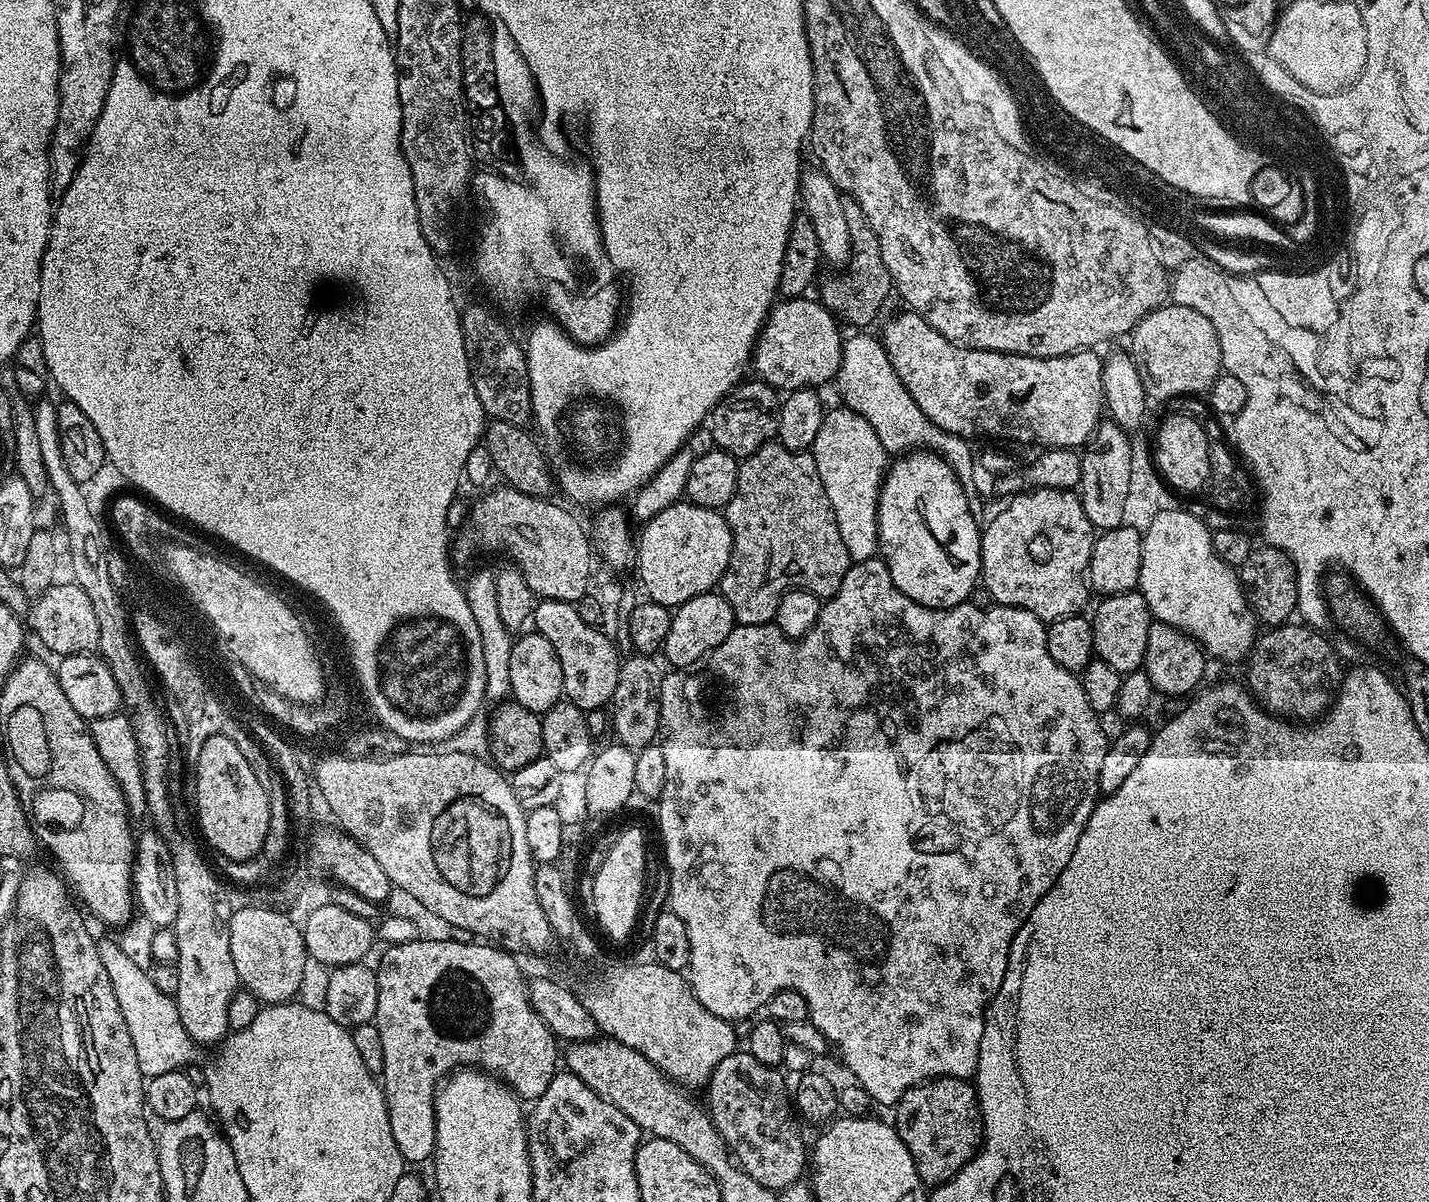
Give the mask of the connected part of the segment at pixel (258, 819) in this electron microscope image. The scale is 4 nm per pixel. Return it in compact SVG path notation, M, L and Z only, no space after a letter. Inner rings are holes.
M219 734L203 746L203 754L194 758L200 764L200 791L194 796L200 832L221 857L246 856L255 851L260 839L263 839L264 828L267 828L264 792L254 770L250 770L250 762L246 762L242 750L238 750L228 736Z

